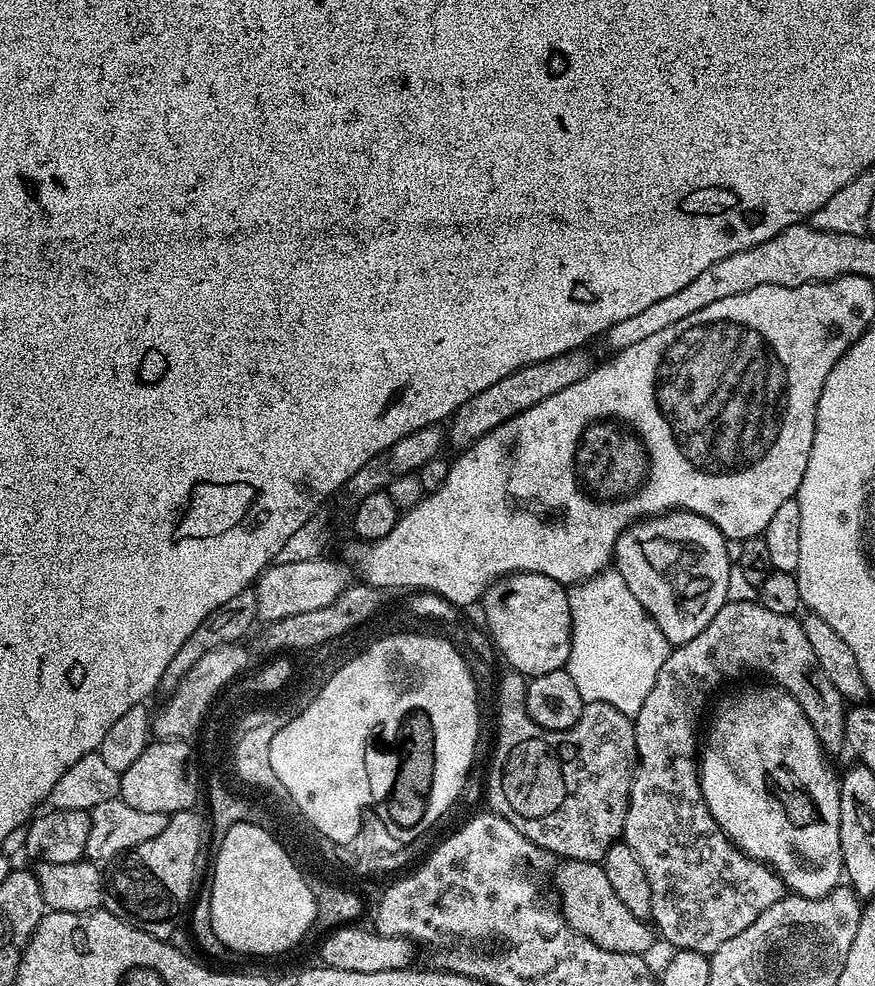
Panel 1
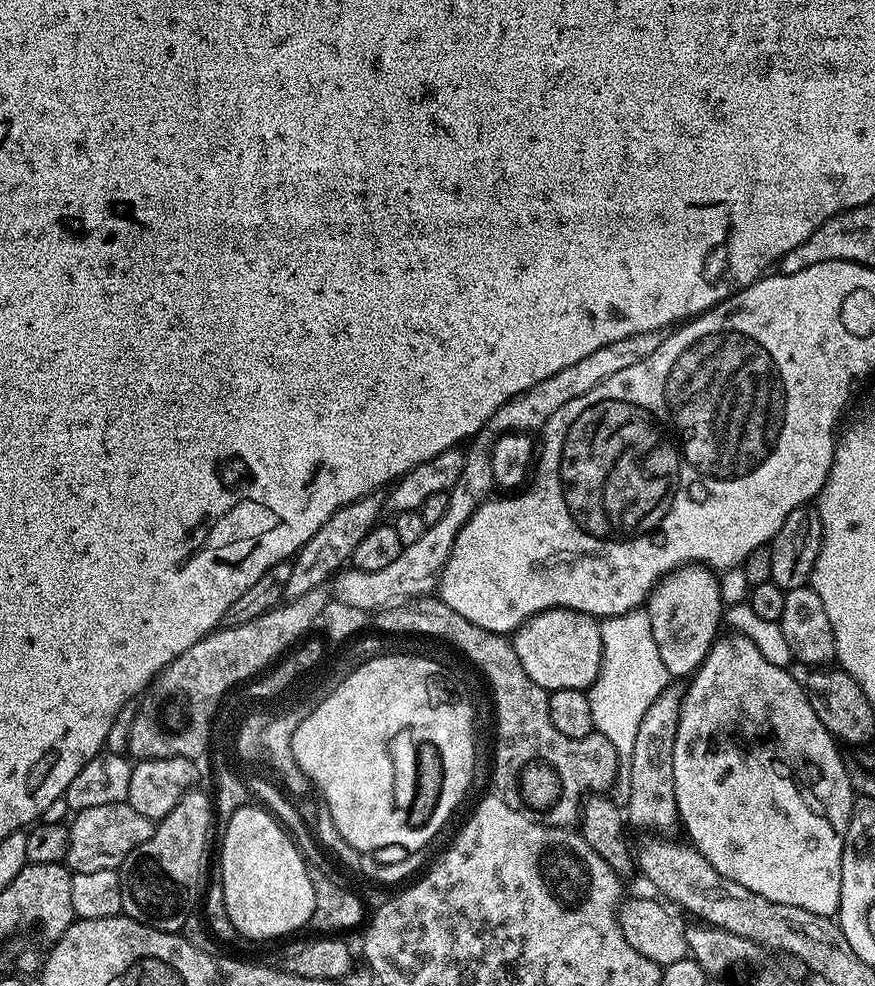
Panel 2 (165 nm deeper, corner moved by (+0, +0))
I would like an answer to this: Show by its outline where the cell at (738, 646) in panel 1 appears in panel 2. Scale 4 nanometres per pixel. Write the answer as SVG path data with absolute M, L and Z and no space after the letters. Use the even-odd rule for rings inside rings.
M675 686L665 688L654 700L654 706L646 710L642 723L638 726L638 735L634 738L634 750L627 763L626 776L628 781L628 799L626 801L626 820L629 825L640 830L651 830L656 834L672 834L680 824L680 815L674 794L674 738L678 734L680 721L681 689ZM629 768L629 770L628 770ZM628 807L628 808L627 808ZM648 828L653 828L648 829ZM656 831L656 832L655 832Z

